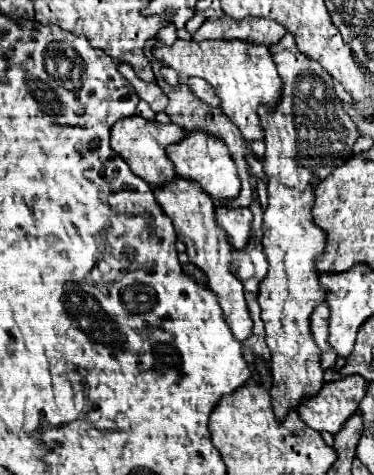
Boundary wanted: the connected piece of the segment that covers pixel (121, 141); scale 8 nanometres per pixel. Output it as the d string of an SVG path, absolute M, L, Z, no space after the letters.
M137 116L123 118L113 124L111 128L111 148L129 164L131 172L143 178L151 188L163 188L177 178L173 170L173 162L165 156L165 148L171 144L177 144L185 138L185 130L179 130L175 124L159 124L155 120L145 120Z

